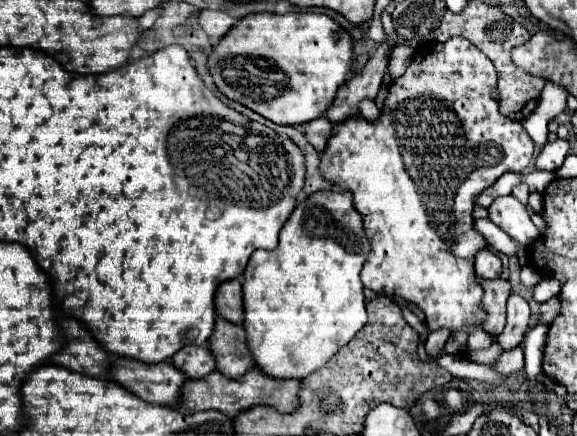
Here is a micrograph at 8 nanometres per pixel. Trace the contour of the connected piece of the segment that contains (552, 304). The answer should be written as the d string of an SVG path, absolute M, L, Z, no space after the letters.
M553 296L551 300L547 300L543 306L541 306L541 312L539 312L539 320L545 322L545 324L551 324L551 320L559 314L559 308L561 308L561 302L559 302L559 296Z

